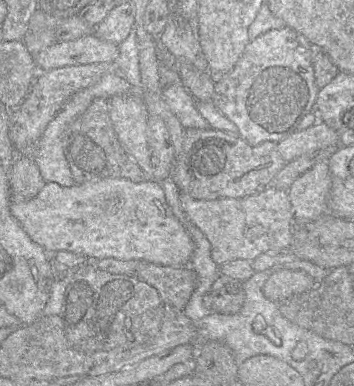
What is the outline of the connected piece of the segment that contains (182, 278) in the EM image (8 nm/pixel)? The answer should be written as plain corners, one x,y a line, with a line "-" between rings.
141,263
136,277
153,286
160,294
165,305
184,310
197,284
195,271
187,266
162,266
153,263

